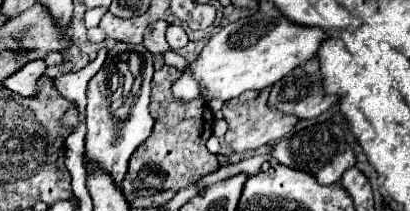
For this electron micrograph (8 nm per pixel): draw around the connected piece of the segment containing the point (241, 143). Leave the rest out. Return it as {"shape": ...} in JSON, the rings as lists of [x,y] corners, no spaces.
{"shape":[[[248,91],[236,99],[228,99],[222,105],[222,115],[228,123],[228,133],[226,133],[226,145],[234,151],[234,153],[244,153],[250,149],[258,149],[262,145],[268,145],[276,139],[282,139],[286,133],[290,133],[296,125],[296,117],[284,115],[280,111],[272,111],[266,107],[266,99],[268,99],[268,91]]]}

